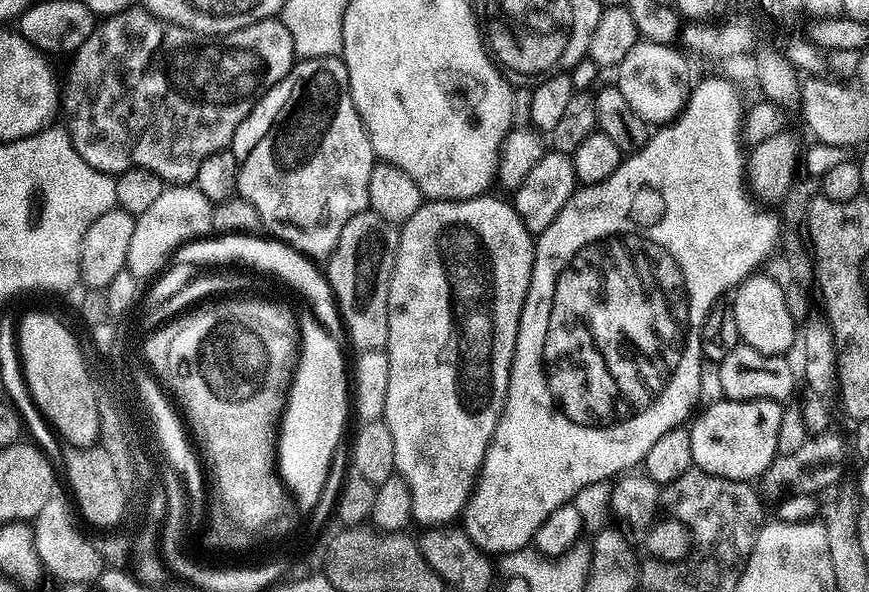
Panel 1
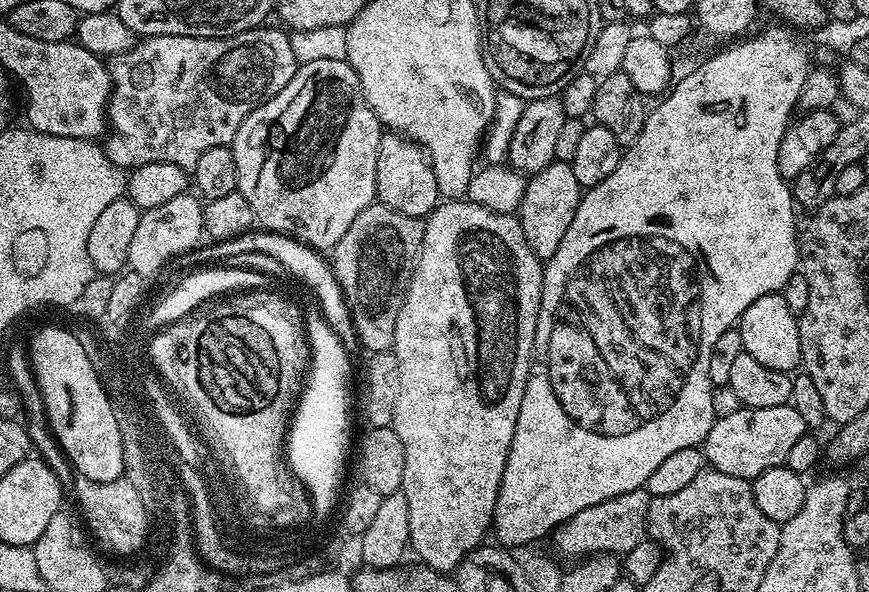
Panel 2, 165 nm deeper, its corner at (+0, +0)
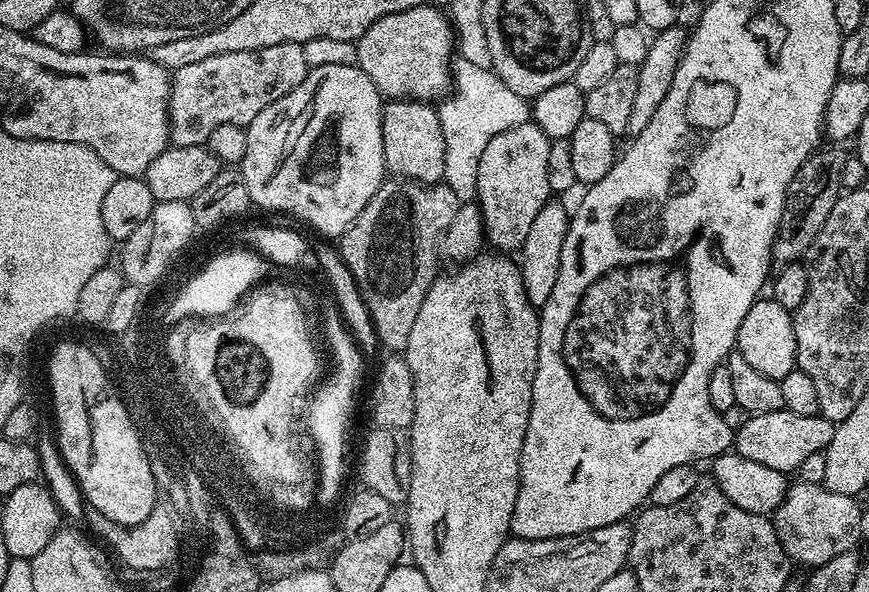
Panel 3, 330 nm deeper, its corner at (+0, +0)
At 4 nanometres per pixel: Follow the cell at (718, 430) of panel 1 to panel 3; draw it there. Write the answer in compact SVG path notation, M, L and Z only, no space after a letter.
M771 412L770 414L749 415L747 422L734 432L734 450L742 458L762 462L785 474L795 473L806 462L809 454L818 454L830 446L836 424L825 416L802 418L802 414Z

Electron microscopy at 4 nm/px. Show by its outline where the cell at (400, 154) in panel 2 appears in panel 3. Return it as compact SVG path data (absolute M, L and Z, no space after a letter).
M389 99L382 114L382 150L385 169L393 177L416 180L420 184L438 184L443 181L446 164L446 143L437 109L431 103Z

